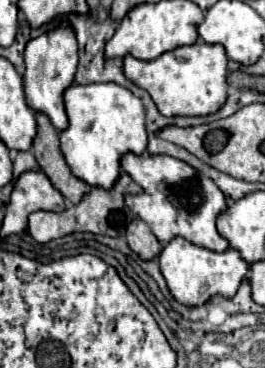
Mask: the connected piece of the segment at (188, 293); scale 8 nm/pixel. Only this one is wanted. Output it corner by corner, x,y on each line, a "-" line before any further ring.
175,237
163,247
159,255
159,265
161,265
163,277
167,279
171,295
179,303
189,305
189,307
203,305
213,295
223,295
223,297
235,295
235,291
239,289
239,283
249,271
249,265
241,259
239,251
227,249
223,253
217,253
217,251
193,245
191,241
183,237

